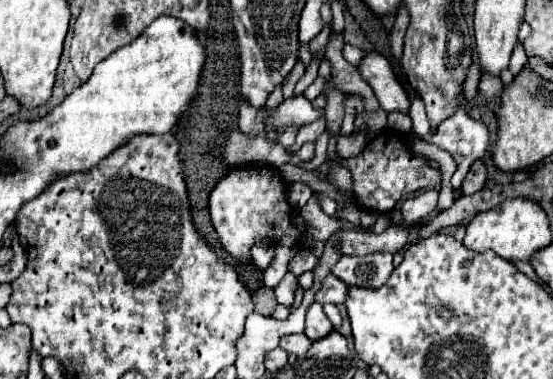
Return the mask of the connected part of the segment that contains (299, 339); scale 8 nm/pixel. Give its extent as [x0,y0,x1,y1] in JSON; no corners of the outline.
[280,334,312,358]

